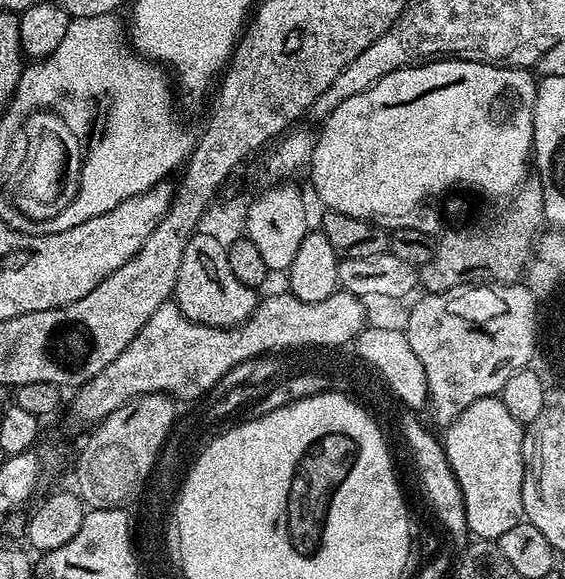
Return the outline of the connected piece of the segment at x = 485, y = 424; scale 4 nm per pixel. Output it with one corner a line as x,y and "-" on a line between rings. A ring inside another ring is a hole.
502,398
478,399
469,405
452,423
446,424
447,436
441,442
447,453
448,463
456,475
464,497
465,517
468,529
475,539
497,541
501,533
524,522
523,514
523,432
524,424
517,422
505,409

